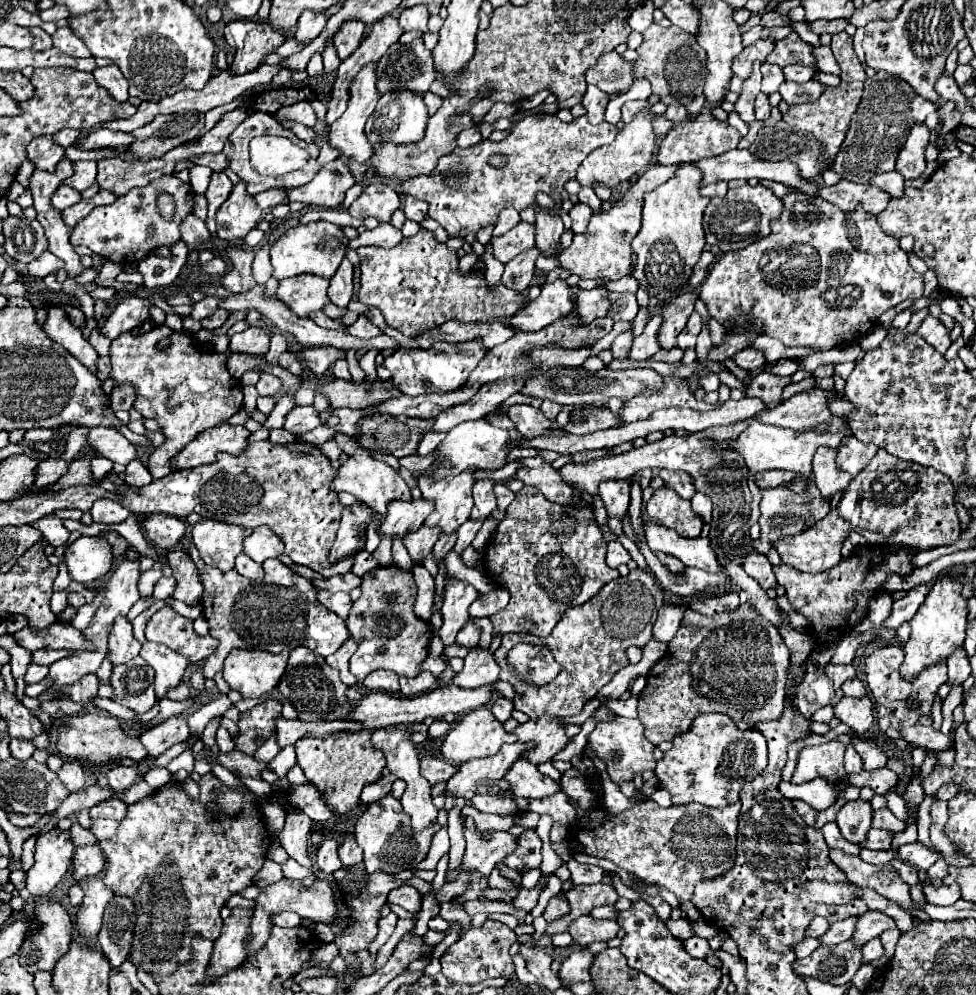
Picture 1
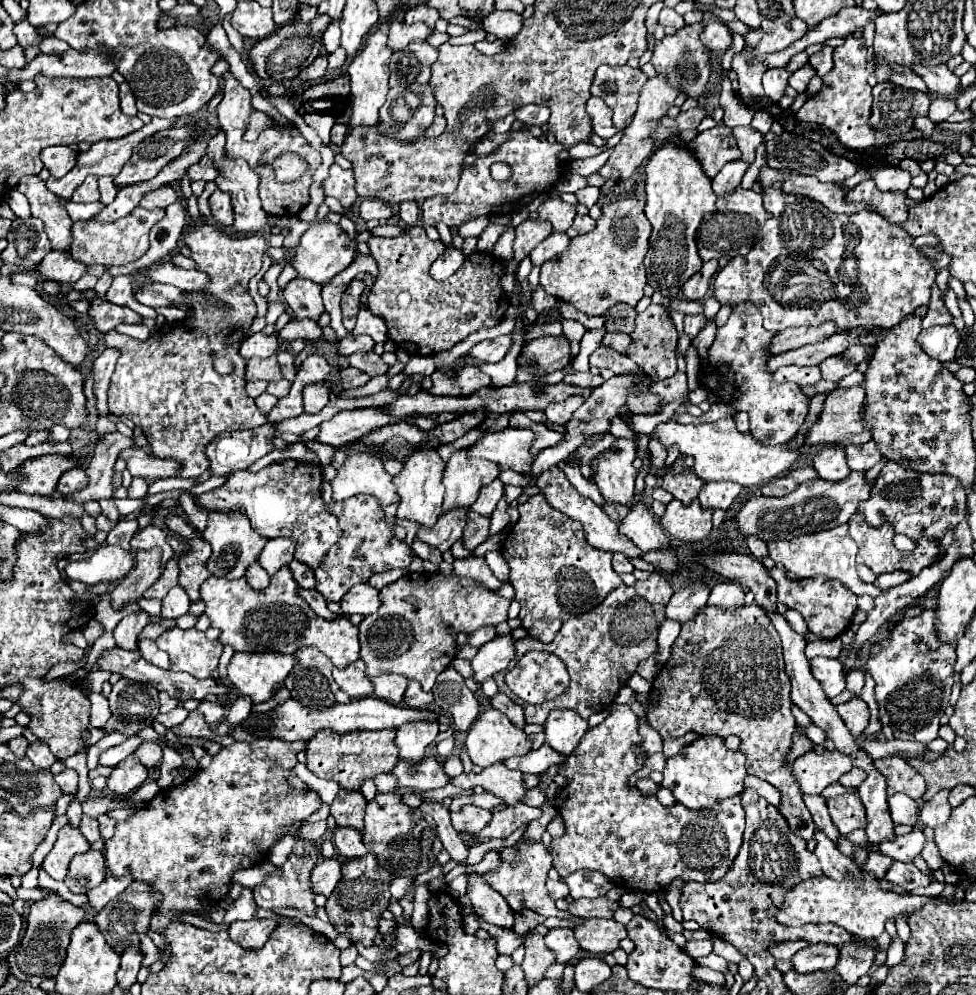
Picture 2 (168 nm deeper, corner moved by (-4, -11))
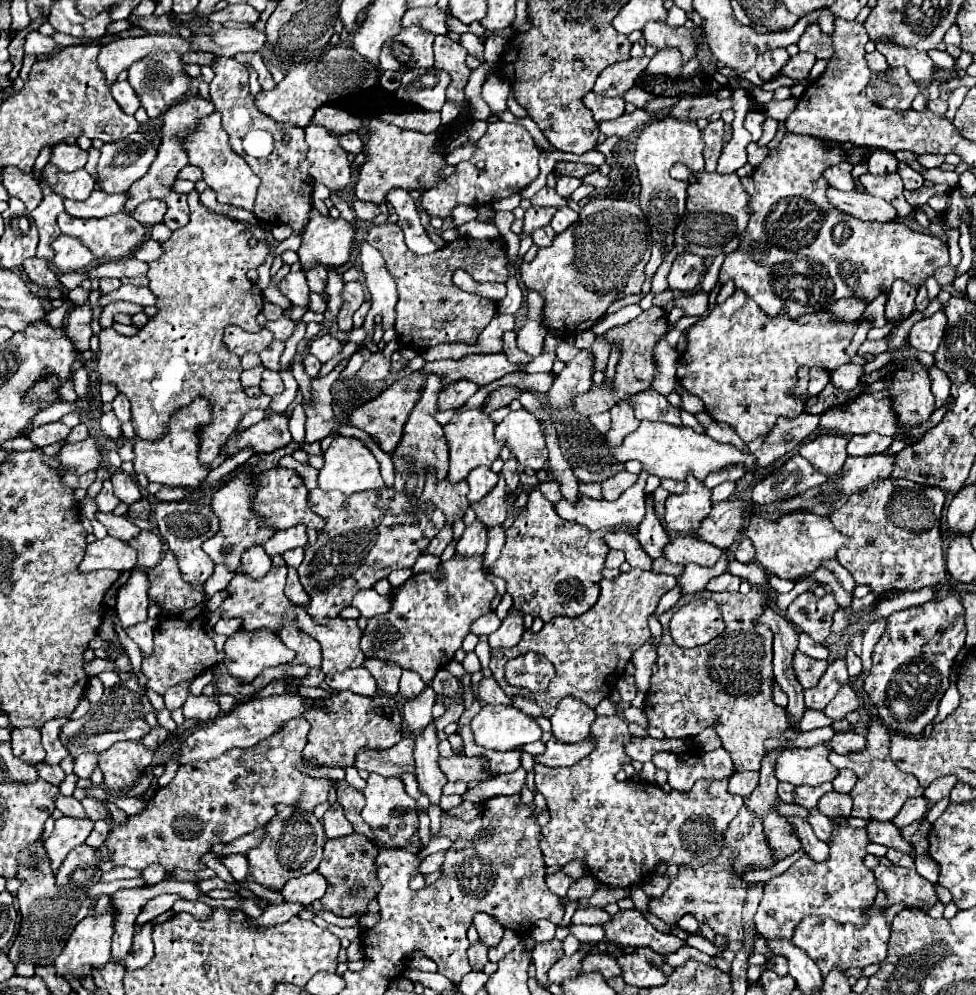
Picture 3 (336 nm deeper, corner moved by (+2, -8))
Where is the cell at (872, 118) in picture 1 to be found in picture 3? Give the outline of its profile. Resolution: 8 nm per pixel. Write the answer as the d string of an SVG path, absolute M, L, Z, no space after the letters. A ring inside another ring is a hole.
M891 68L885 74L873 74L867 86L867 96L881 108L909 110L913 98L919 94L919 86L909 80L905 68Z

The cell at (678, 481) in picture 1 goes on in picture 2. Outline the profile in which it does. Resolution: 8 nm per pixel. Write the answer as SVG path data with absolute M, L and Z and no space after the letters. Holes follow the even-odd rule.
M669 473L663 477L661 487L681 503L691 503L699 495L703 481L691 473Z

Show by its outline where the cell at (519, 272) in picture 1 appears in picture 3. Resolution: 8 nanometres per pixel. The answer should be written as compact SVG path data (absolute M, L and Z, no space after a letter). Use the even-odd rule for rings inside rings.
M545 226L545 228L539 228L537 232L533 232L531 234L531 238L533 238L533 242L535 242L535 246L549 246L551 242L553 242L553 238L555 238L555 232L553 232L553 228L551 226Z

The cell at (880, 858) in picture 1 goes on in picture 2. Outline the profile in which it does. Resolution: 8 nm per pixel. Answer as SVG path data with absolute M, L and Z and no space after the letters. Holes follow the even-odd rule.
M869 853L869 859L867 859L865 867L867 867L867 871L871 871L871 873L875 873L879 879L883 879L883 877L885 877L885 871L891 867L891 863L893 863L891 857L885 857L885 855L881 855L881 853Z

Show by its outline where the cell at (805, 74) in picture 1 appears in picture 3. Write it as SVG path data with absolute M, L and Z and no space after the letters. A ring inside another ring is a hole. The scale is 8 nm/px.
M799 52L797 56L793 56L789 60L789 64L785 64L785 68L781 70L781 74L783 76L789 76L793 80L805 80L809 76L809 70L813 68L815 60L817 60L815 56L809 56L809 54Z

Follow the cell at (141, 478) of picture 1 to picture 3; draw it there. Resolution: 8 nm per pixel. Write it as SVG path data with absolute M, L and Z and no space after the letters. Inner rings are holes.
M115 472L111 476L111 482L113 482L113 490L115 490L115 496L125 502L125 504L133 504L141 498L141 490L139 490L139 484L133 476L125 474L125 472Z

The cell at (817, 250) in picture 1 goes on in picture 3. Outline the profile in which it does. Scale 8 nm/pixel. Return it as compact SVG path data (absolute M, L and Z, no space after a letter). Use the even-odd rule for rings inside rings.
M787 134L779 148L769 152L769 156L755 168L753 182L755 192L751 196L751 220L747 230L741 234L739 248L725 256L725 262L719 270L719 282L725 284L727 280L735 282L735 288L743 290L749 298L757 302L757 306L767 316L781 316L787 314L789 318L797 320L799 316L823 310L827 302L839 298L859 298L863 302L871 302L875 296L881 294L881 288L887 292L895 280L905 280L907 284L919 288L927 276L931 276L939 266L947 266L949 252L943 242L931 234L921 234L905 226L903 222L865 222L857 220L835 208L827 196L827 180L821 172L827 166L833 166L841 160L851 164L865 162L865 150L853 148L845 158L845 152L835 148L829 150L823 146L821 140L803 134Z

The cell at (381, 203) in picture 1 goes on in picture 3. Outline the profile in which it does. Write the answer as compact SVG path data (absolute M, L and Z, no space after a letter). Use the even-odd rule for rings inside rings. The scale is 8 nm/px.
M355 200L355 202L353 202L353 212L355 212L357 218L367 220L367 222L381 214L381 210L379 210L377 204L373 204L373 202L361 202L361 200Z

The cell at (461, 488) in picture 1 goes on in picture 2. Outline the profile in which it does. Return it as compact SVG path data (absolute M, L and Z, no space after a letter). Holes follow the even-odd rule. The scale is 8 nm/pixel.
M467 449L455 451L447 461L443 477L443 511L451 511L455 507L471 507L479 495L479 489L497 479L499 473L501 467L497 463L487 459L471 459Z

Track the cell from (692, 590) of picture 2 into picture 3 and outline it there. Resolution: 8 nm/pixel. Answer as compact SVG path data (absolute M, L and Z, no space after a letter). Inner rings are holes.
M725 556L725 560L721 560L721 564L715 564L711 568L705 568L699 564L687 564L683 568L681 576L677 578L677 584L681 586L681 594L685 596L685 594L697 594L697 592L705 590L709 580L723 574L725 570L727 570L727 556Z

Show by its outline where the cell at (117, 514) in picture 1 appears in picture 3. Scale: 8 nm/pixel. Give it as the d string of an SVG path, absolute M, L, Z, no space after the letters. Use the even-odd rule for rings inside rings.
M105 480L105 482L103 482L103 488L101 488L99 496L95 498L95 502L97 502L97 506L99 506L101 512L113 512L113 510L115 510L115 506L119 504L119 500L117 500L115 494L113 494L111 480Z

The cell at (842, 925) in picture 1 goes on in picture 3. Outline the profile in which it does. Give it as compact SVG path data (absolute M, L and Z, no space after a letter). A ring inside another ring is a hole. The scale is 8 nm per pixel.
M773 956L771 960L767 960L765 966L771 968L773 972L781 974L781 976L787 976L787 972L789 972L789 968L787 968L787 958L785 958L785 956Z

